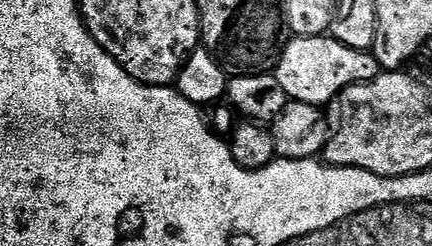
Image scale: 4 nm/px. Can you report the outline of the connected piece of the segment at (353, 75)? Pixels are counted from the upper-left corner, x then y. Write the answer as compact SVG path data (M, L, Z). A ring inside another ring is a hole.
M293 36L289 39L275 73L279 84L283 84L283 90L292 101L325 108L332 98L333 101L340 99L348 86L371 82L382 73L382 69L370 51L347 48L347 44L331 36L319 38Z

